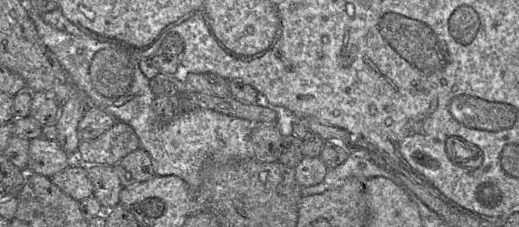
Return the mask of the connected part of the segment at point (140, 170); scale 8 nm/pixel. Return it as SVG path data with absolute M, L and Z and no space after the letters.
M142 148L129 153L114 167L123 187L133 186L157 176L151 156Z

